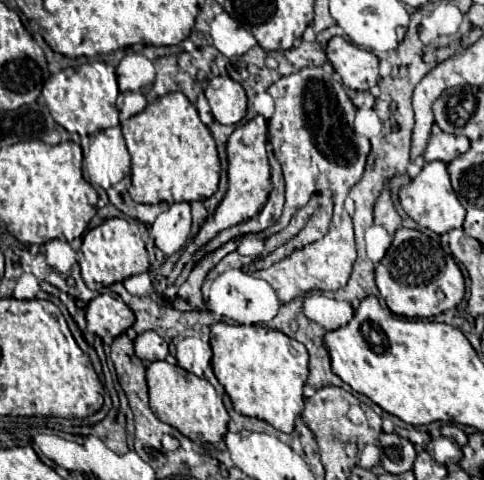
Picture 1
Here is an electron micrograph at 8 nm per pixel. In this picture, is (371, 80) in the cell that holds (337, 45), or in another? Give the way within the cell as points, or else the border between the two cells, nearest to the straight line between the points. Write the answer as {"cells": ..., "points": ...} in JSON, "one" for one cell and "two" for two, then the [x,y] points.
{"cells":"one","points":[[371,77]]}

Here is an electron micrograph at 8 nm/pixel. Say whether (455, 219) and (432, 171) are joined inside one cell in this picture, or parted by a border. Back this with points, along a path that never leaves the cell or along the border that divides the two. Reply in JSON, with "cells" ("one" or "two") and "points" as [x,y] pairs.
{"cells":"one","points":[[442,197]]}

